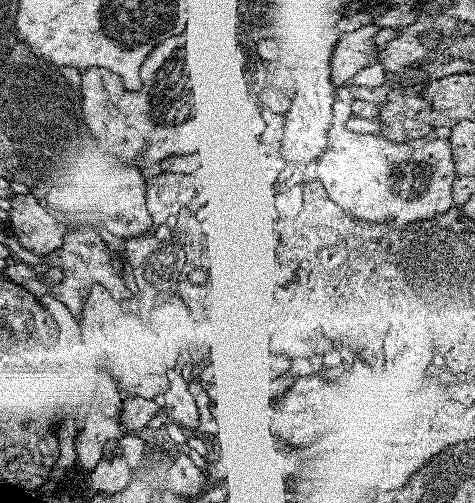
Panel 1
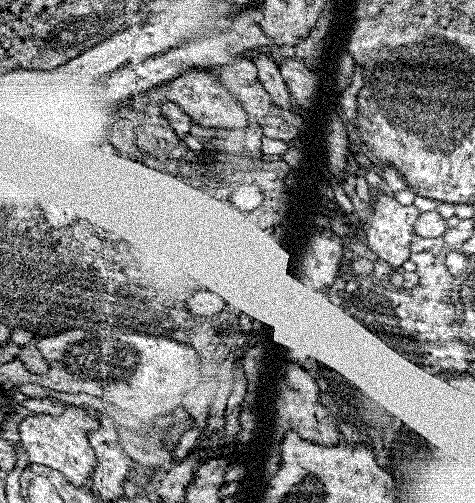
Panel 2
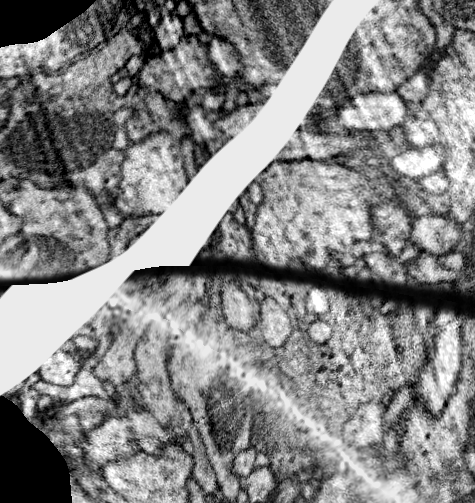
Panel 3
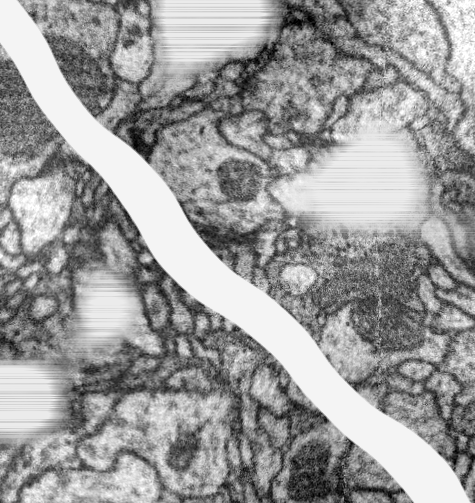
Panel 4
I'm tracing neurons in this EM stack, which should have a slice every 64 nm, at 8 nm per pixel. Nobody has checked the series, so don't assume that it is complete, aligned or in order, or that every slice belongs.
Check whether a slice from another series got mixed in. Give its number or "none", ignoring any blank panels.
none

